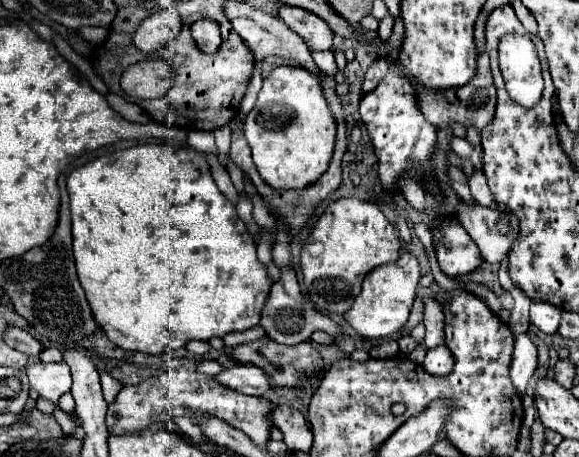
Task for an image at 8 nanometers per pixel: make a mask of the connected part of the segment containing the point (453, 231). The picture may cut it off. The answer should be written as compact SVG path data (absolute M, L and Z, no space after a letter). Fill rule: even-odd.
M448 216L444 222L446 224L432 234L442 272L450 278L458 278L478 270L484 260L474 240L470 240L470 234L458 224L458 220L454 220L454 216Z

